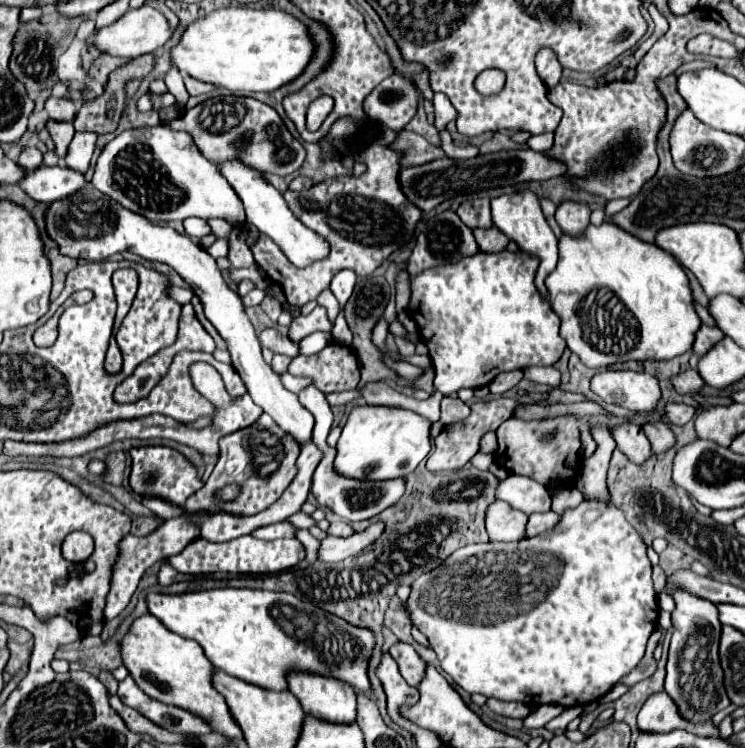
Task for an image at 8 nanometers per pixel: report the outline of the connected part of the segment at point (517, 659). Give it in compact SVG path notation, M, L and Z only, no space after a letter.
M583 501L575 509L567 509L561 515L561 521L549 533L541 533L539 537L527 537L517 543L477 543L465 545L457 549L439 569L423 573L415 585L411 587L411 595L405 601L405 609L413 619L413 625L429 639L429 645L435 649L439 663L451 679L469 693L483 693L485 697L495 697L501 701L519 701L529 707L539 707L543 703L557 703L561 707L577 707L587 705L591 701L601 699L607 691L615 687L625 675L629 675L639 661L643 659L645 645L649 635L657 627L657 593L651 581L651 563L647 559L647 545L639 537L639 533L625 521L623 511L613 507L613 503L595 503Z

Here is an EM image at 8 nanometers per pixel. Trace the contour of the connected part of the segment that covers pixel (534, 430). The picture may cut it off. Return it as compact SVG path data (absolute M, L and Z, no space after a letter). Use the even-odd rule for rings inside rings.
M557 417L557 435L551 441L541 441L541 435L551 429L551 419L545 421L523 421L523 419L507 419L505 423L499 425L497 429L497 453L495 459L501 461L501 465L517 475L527 475L541 485L545 485L551 479L561 479L563 483L569 479L575 479L579 473L579 429L577 429L577 417Z

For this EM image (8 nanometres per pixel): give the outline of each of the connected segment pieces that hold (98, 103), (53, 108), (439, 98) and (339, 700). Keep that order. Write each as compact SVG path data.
M141 55L115 69L105 83L103 95L83 105L83 131L93 133L113 131L125 107L125 85L129 83L129 79L145 77L151 71L151 67L153 55Z
M49 97L45 103L45 109L49 113L51 121L67 121L73 123L75 115L77 115L77 107L73 105L73 101L69 99L57 99L57 97Z
M443 93L433 95L433 105L436 128L438 131L443 131L450 121L457 119L457 111L451 105L451 101L447 99L447 95L443 95Z
M291 673L291 693L301 701L303 711L315 719L341 725L355 723L357 693L351 689L351 685L343 685L341 681L331 681L329 677L315 677L313 673Z

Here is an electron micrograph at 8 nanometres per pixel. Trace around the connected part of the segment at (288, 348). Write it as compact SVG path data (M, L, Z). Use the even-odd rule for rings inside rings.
M267 327L259 333L259 343L261 347L267 347L271 349L273 353L281 353L281 355L287 355L287 357L297 357L299 355L299 343L291 341L289 335L283 335L279 333L277 327Z

